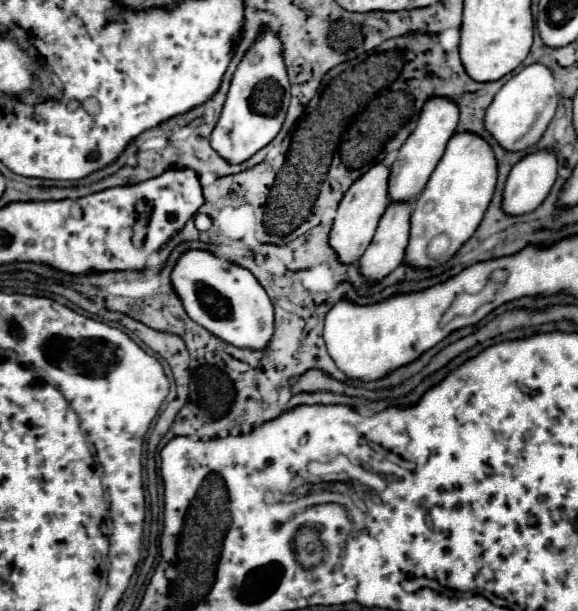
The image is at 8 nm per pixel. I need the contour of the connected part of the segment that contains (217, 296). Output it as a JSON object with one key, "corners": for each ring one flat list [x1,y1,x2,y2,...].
{"corners":[[186,249,184,253,180,253,178,261,172,267,170,283,174,293,178,293,178,299,182,301,188,317,222,341,236,347,260,351,272,337,272,301,248,269,228,259,216,257,214,253,204,249]]}

